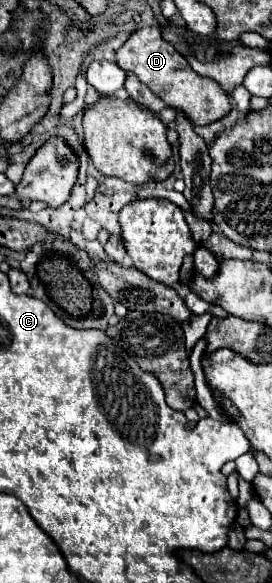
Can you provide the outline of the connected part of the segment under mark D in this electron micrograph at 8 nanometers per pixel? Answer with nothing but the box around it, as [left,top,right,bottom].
[116,27,232,125]

